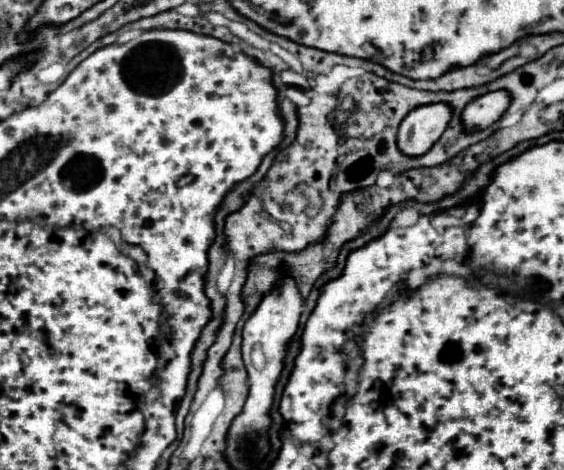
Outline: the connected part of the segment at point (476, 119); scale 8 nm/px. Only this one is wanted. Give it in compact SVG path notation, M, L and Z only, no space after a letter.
M504 90L486 92L478 96L462 112L464 128L470 132L470 130L480 130L494 124L508 110L510 102L512 102L512 96L508 96L508 92Z

